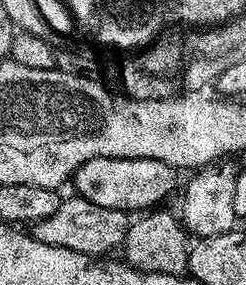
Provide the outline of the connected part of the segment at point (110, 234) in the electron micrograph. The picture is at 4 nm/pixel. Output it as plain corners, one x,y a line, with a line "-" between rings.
80,196
66,197
55,212
55,216
47,216
47,220
32,223
31,233
35,240
55,248
71,248
71,252
91,254
94,256
112,255
112,250
124,247
125,237
131,225
131,218
124,210
115,208
99,208

